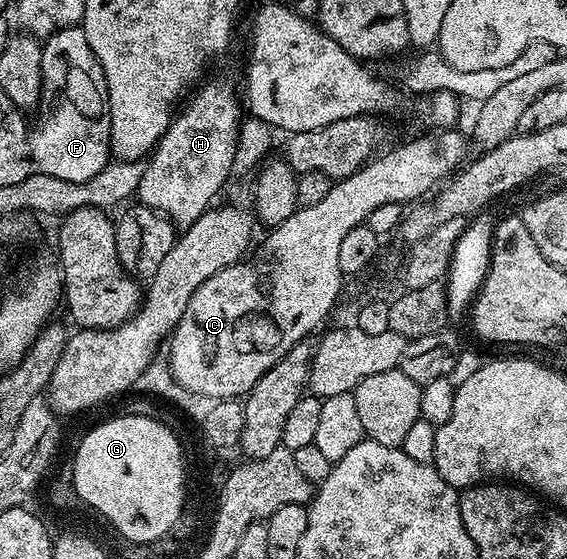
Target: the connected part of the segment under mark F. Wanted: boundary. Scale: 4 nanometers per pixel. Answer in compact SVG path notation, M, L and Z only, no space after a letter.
M80 25L68 26L52 34L50 38L44 39L41 48L41 104L36 114L37 126L35 122L35 128L30 128L30 130L25 133L25 136L21 138L19 144L29 146L29 148L33 150L33 166L37 174L42 174L43 176L59 176L59 180L82 182L83 180L91 180L91 176L99 176L99 172L103 172L103 168L109 165L111 161L111 151L109 148L109 141L111 140L111 120L109 119L107 84L103 76L103 68L99 64L95 52L91 52L91 44L87 44L87 36Z

